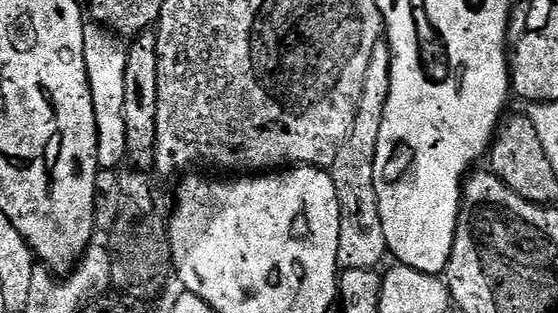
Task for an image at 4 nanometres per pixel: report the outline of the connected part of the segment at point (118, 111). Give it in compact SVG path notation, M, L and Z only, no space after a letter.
M95 22L85 23L83 28L83 53L86 55L87 78L90 82L91 97L94 101L95 128L98 130L98 160L101 169L114 170L120 162L125 161L126 126L122 117L123 105L123 79L125 78L126 66L130 63L126 57L127 44L121 37Z

